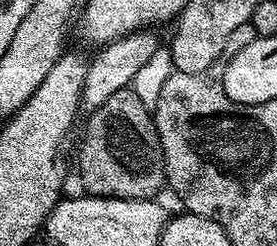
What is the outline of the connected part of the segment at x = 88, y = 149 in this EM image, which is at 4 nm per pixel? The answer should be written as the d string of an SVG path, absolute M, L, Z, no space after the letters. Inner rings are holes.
M133 88L108 96L100 108L89 111L86 131L78 146L78 178L87 195L96 198L154 198L166 186L164 152L151 107L145 106Z

